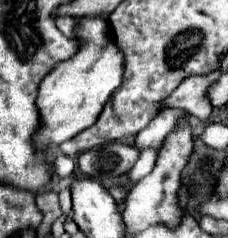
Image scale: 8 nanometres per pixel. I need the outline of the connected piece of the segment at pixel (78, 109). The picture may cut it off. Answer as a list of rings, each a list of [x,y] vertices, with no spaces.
[[[99,16],[77,18],[75,38],[79,40],[79,50],[71,58],[57,62],[39,86],[37,106],[41,110],[43,126],[37,134],[37,140],[47,146],[61,144],[81,130],[89,128],[101,114],[109,96],[123,82],[125,54],[123,50],[119,50],[107,20]]]

